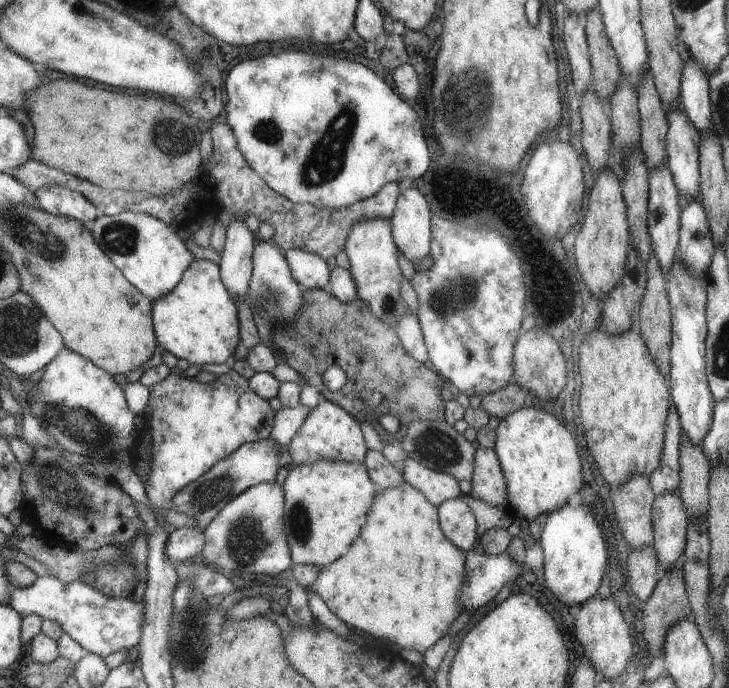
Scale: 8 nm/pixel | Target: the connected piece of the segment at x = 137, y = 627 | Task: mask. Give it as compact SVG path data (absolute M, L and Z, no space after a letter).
M51 575L41 576L29 588L9 586L11 602L9 606L17 610L23 617L37 614L45 619L52 619L63 626L64 633L75 638L87 653L100 658L136 646L141 638L143 628L143 600L133 602L125 599L107 598L97 590L81 584L81 582L64 582Z

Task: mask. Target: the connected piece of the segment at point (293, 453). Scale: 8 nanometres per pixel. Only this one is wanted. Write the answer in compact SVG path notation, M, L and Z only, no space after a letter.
M321 398L315 407L309 409L303 424L299 426L288 445L291 467L317 460L362 463L363 454L368 453L363 444L361 430L357 422L351 418L351 414L325 398Z

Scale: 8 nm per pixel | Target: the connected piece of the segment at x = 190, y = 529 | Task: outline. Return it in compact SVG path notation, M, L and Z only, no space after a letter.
M186 524L169 533L166 553L174 564L176 561L183 561L199 554L203 547L203 532L196 529L194 525Z

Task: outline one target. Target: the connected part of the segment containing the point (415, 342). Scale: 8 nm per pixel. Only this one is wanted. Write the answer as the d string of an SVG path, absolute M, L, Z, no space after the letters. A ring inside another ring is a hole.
M409 309L401 316L395 326L396 335L400 339L400 343L408 351L408 353L416 360L423 364L427 364L428 354L422 337L418 318L411 314Z

